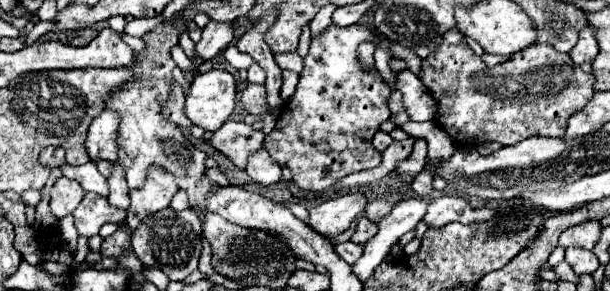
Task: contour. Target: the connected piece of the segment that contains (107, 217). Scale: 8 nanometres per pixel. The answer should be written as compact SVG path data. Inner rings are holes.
M87 193L73 213L75 227L77 227L79 236L83 237L97 235L101 225L105 225L105 223L121 225L125 221L125 215L127 213L109 207L107 199L101 195L95 195L95 193Z

